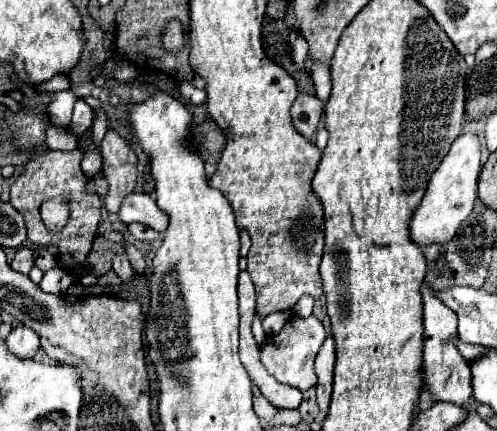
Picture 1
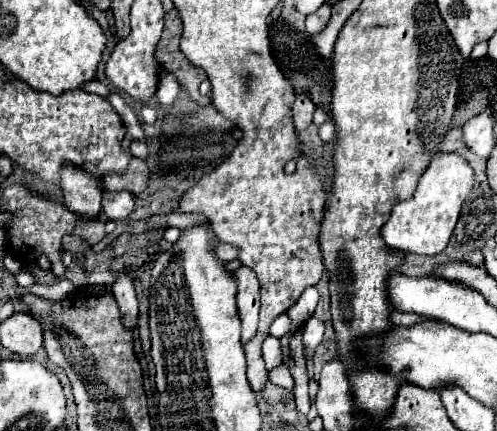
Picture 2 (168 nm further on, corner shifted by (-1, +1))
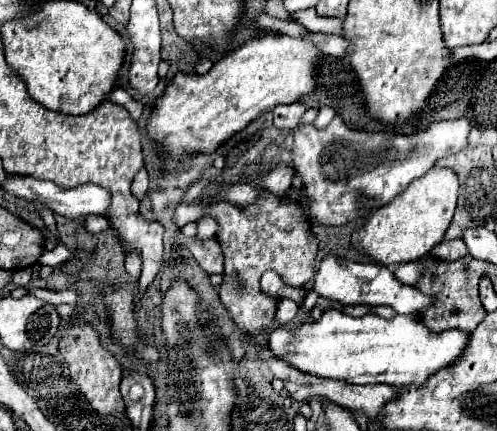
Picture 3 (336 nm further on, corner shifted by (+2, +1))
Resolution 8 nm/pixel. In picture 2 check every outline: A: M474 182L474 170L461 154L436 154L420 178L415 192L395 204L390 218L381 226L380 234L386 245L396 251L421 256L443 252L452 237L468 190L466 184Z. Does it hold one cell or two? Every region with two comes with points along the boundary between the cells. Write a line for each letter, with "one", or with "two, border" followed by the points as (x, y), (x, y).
A: one

